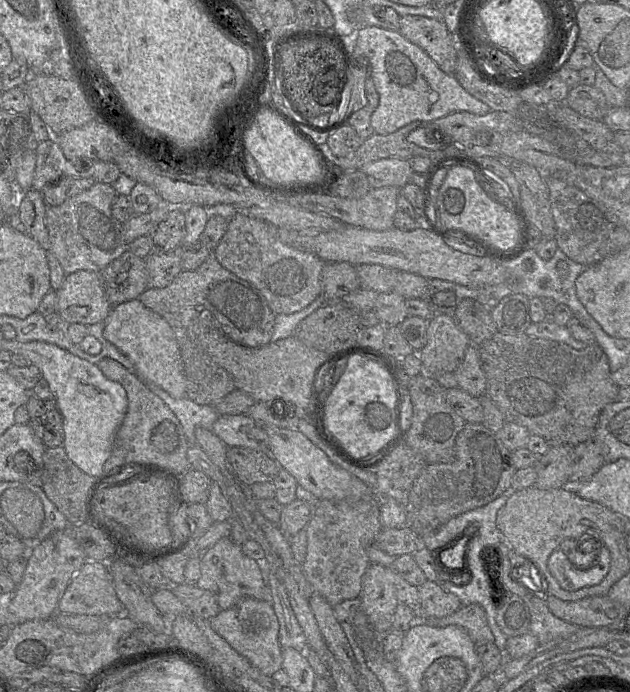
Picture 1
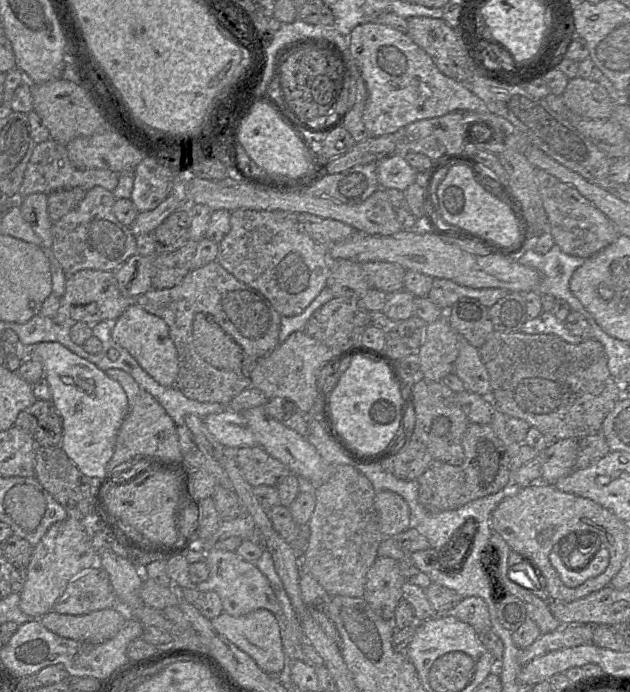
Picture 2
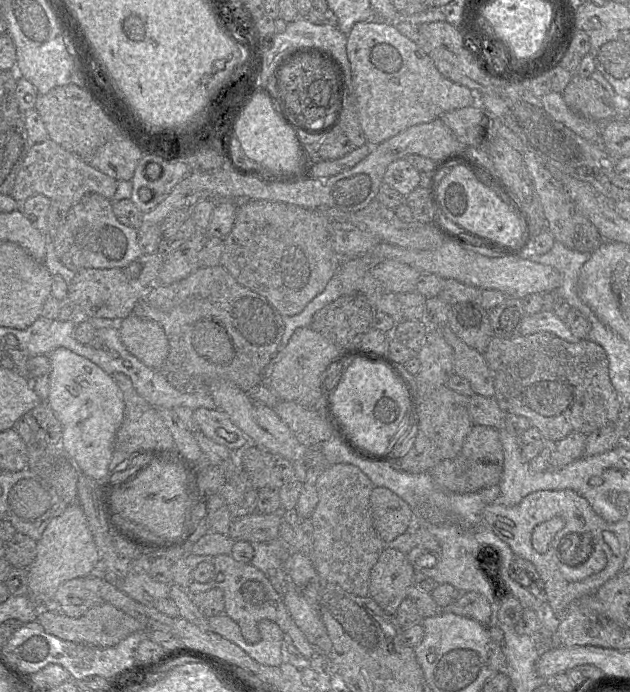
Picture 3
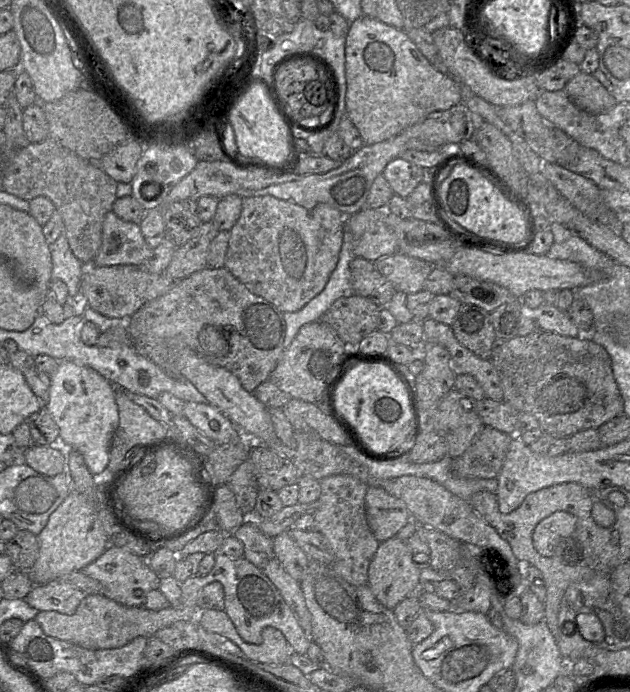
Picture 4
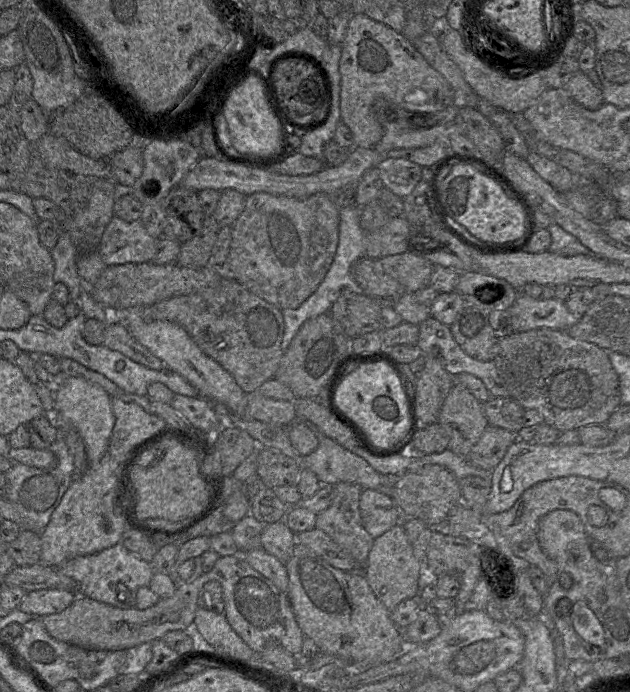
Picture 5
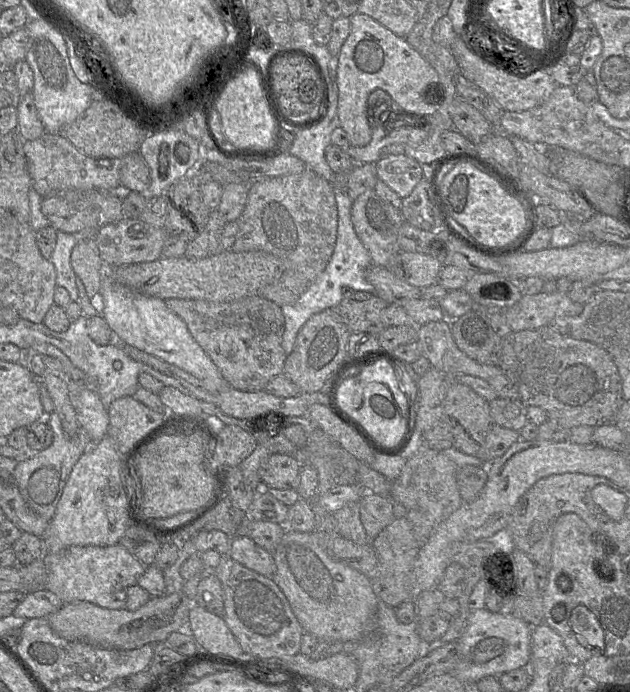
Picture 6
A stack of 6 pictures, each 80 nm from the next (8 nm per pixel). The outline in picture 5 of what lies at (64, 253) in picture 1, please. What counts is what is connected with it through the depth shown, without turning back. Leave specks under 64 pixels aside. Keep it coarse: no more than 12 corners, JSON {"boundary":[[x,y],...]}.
{"boundary":[[114,215],[98,251],[106,267],[151,262],[158,240]]}

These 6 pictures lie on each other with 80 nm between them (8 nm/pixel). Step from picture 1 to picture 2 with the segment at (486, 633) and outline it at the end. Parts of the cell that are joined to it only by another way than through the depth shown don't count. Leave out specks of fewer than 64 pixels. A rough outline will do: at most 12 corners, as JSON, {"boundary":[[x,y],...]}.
{"boundary":[[463,598],[432,618],[455,617],[479,634],[491,631],[488,606]]}

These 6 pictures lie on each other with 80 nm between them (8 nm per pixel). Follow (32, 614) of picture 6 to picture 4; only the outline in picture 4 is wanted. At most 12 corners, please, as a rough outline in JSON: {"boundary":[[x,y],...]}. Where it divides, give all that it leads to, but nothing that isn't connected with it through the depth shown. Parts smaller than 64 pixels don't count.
{"boundary":[[53,580],[34,585],[24,599],[38,611],[71,615],[86,595]]}

